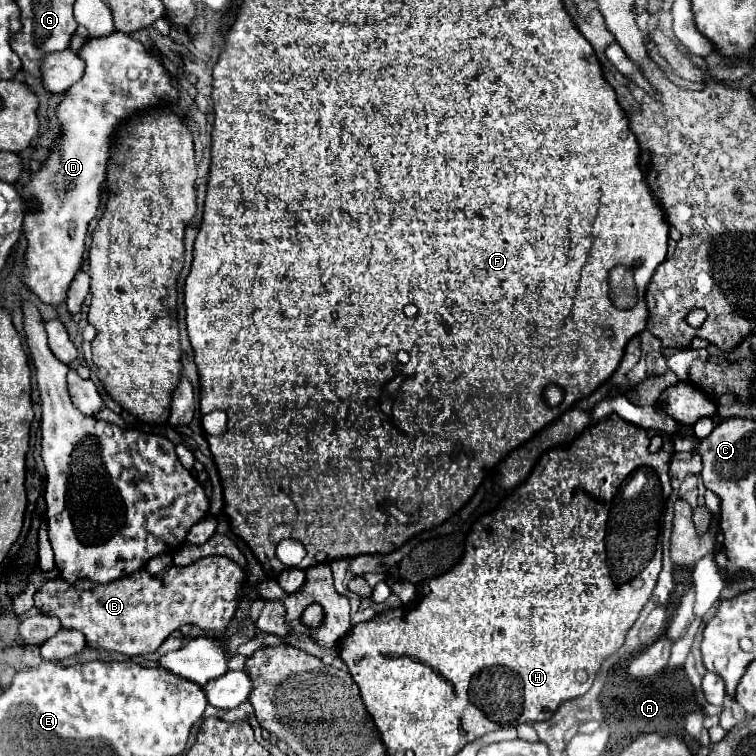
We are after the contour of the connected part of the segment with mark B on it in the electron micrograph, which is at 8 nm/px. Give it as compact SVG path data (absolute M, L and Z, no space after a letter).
M205 557L189 567L171 567L167 575L151 577L145 569L135 571L135 575L127 575L123 579L111 581L107 585L91 583L87 579L69 585L65 579L57 577L47 581L41 591L35 593L35 607L45 615L59 617L61 625L65 629L79 629L87 637L87 647L91 649L105 649L105 651L117 651L127 657L153 653L159 649L159 645L177 629L183 625L199 627L201 631L223 631L229 621L233 619L239 601L241 601L241 589L243 589L243 569L233 563L227 557Z

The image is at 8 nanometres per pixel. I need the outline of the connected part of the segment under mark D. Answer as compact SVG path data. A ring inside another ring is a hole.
M115 31L115 33L105 35L105 37L91 37L91 39L87 39L85 45L79 49L79 57L85 61L85 73L83 73L83 77L79 79L79 83L75 83L75 87L69 87L69 89L67 89L63 101L61 101L61 103L57 105L57 109L55 109L57 121L59 121L59 125L61 125L61 135L59 135L59 139L57 139L57 145L51 147L49 155L41 161L41 169L39 169L37 173L33 173L31 179L29 179L29 181L21 187L21 191L19 191L19 195L21 195L23 203L25 203L23 233L25 233L25 237L27 237L27 251L25 251L25 259L23 259L21 279L23 279L23 283L29 287L29 291L33 291L43 303L49 303L49 305L59 305L59 303L65 301L71 281L73 281L75 275L81 271L83 253L85 253L87 227L89 227L89 221L97 215L97 209L99 209L99 203L101 203L101 185L103 185L103 181L107 179L107 163L109 163L109 157L111 157L111 143L113 143L113 137L115 137L119 125L121 125L123 121L127 121L129 117L133 117L133 115L137 115L137 113L143 113L145 109L153 109L153 107L159 107L159 105L171 105L171 103L177 103L177 101L179 101L179 93L177 93L177 89L173 87L171 77L169 77L169 73L165 71L161 57L159 57L157 53L153 53L153 51L147 51L147 49L143 47L143 43L135 41L133 37L129 37L129 35L125 35L125 33L117 33L117 31ZM29 201L35 201L35 209L37 209L37 211L29 211Z

